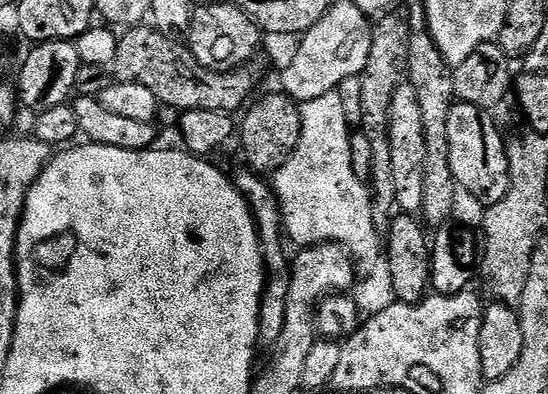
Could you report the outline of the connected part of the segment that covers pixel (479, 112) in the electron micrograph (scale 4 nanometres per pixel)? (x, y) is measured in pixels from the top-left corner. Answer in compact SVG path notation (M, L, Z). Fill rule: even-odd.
M454 101L451 116L447 116L447 136L451 143L451 172L455 176L458 187L465 190L477 202L482 202L482 207L488 208L499 204L503 196L509 191L509 152L507 142L501 139L501 130L493 123L494 116L488 109L481 109L475 104Z

